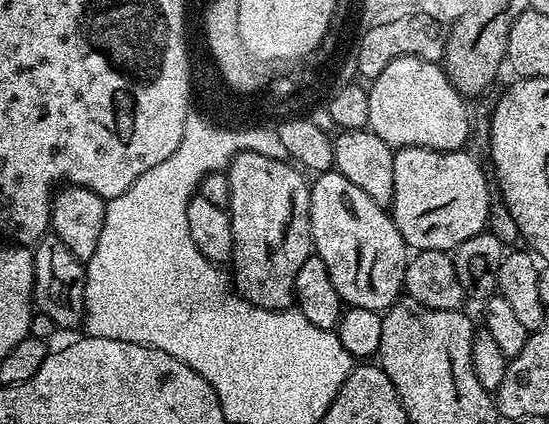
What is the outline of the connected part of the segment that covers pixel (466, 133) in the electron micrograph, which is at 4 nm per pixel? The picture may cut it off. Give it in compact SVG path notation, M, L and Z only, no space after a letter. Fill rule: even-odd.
M415 56L396 58L396 62L388 62L388 66L384 66L384 74L377 76L369 85L368 128L369 131L375 132L382 141L389 144L395 150L400 148L431 148L432 150L440 150L441 152L457 152L467 147L466 139L470 136L470 118L472 122L472 116L466 113L466 104L467 101L464 97L454 89L454 83L447 78L445 67L441 63L425 60L424 58L416 58Z

